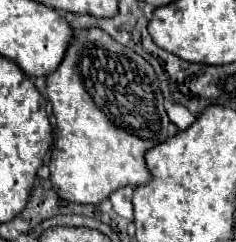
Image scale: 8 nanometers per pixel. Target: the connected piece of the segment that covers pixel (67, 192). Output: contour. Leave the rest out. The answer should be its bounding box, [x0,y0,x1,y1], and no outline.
[47,28,169,204]

